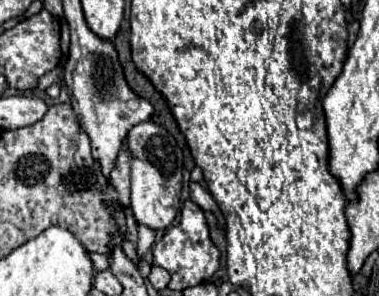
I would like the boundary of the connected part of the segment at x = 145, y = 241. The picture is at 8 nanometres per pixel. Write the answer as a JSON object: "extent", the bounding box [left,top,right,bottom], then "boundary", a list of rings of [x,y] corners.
{"extent":[137,225,155,261],"boundary":[[[139,225],[139,241],[137,241],[139,261],[143,261],[145,253],[153,247],[153,243],[155,243],[155,233],[151,233],[151,229],[143,229],[143,225]]]}

